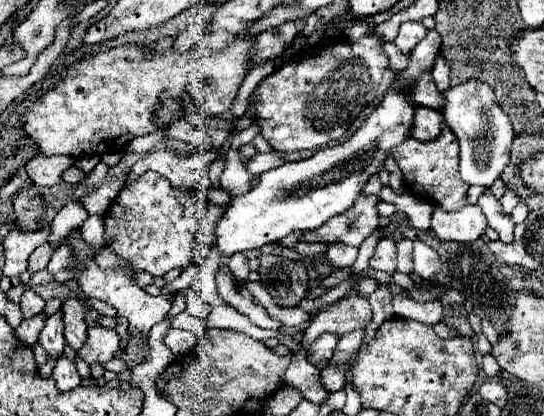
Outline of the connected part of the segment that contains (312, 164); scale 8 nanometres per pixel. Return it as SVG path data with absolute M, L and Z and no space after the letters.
M433 29L411 51L409 65L397 71L395 81L387 89L379 107L343 145L317 151L309 159L297 163L283 163L277 169L265 171L259 177L257 187L253 187L245 195L233 197L229 209L217 221L215 229L215 243L219 245L221 253L233 255L245 249L261 247L271 241L281 241L289 233L317 229L331 217L345 213L355 203L365 183L379 173L379 167L385 165L393 147L401 145L405 139L411 137L417 109L417 105L411 99L411 91L423 73L433 71L439 49L441 37Z

